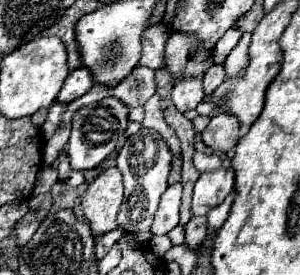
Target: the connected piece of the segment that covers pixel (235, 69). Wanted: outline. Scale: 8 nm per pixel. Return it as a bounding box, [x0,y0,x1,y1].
[225,33,251,77]

